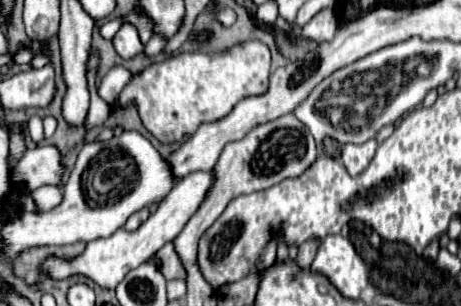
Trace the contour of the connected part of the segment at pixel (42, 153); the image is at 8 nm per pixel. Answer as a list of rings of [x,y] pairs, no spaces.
[[[41,145],[29,149],[25,159],[17,165],[17,179],[25,179],[29,189],[39,189],[43,185],[59,185],[63,179],[65,167],[61,149],[55,145]]]

